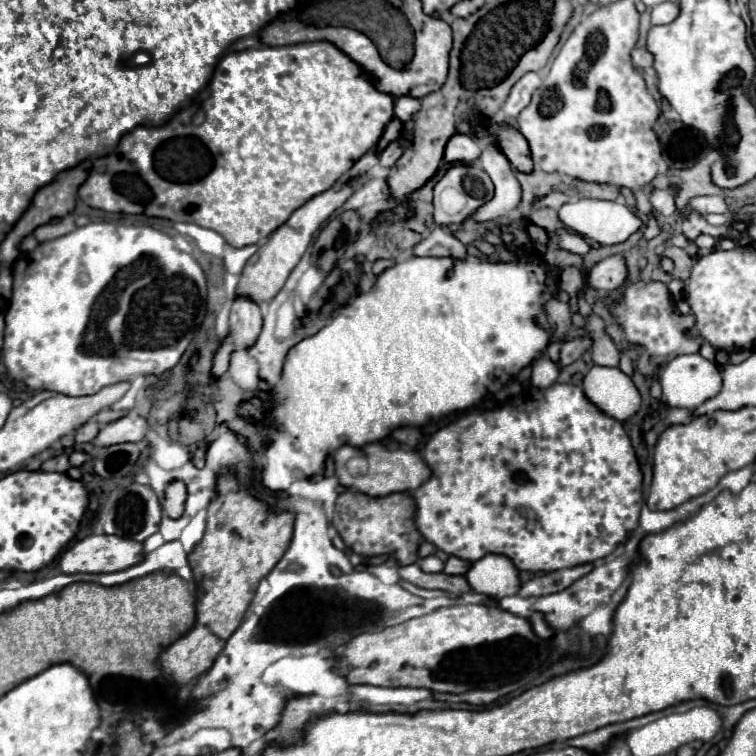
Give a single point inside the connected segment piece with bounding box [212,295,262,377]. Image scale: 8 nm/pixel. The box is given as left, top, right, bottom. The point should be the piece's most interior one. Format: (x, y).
(246, 320)

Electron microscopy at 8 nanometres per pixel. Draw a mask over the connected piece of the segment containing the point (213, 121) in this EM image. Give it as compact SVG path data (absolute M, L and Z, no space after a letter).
M328 41L298 43L298 45L286 45L286 47L258 47L258 49L228 53L216 65L208 87L194 97L194 101L188 109L178 111L162 127L136 127L132 133L124 135L120 145L108 157L100 159L100 165L90 171L88 179L84 181L84 185L78 191L78 197L90 207L110 211L110 213L136 213L136 215L148 215L148 217L162 217L162 219L170 219L170 221L196 223L200 227L218 231L234 247L246 247L246 245L258 243L260 239L266 239L304 201L308 201L316 193L330 189L340 179L340 175L344 175L354 165L354 161L358 157L362 157L368 149L372 149L372 145L378 143L378 139L382 137L384 127L392 119L392 115L394 115L392 97L376 91L372 87L372 83L366 79L366 75L360 71L360 67Z

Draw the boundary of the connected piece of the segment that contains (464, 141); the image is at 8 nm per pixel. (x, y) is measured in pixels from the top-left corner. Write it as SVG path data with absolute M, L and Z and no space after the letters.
M454 133L448 139L446 149L444 149L444 159L448 163L456 163L456 161L472 163L478 155L480 155L480 147L476 145L476 141L468 135L462 135L462 133Z

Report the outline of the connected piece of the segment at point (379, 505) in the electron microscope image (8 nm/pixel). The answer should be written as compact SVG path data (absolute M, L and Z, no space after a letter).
M346 491L336 499L334 511L334 527L338 529L340 537L344 539L346 547L354 553L374 557L374 555L394 555L400 565L410 565L418 561L418 545L420 533L414 525L414 511L416 505L410 493L390 493L386 497L370 497L360 491Z

